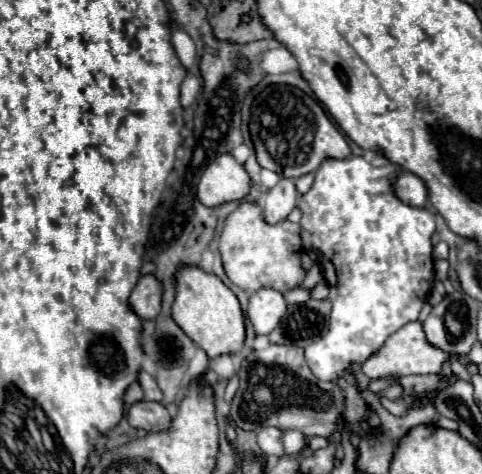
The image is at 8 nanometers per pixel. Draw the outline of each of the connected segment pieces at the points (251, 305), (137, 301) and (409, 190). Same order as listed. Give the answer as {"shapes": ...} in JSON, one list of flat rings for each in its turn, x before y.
{"shapes":[[[262,288,260,292,254,292,250,296,246,316,252,322,258,336,268,336,284,316,284,308,286,300,280,292]],[[142,276,136,288,132,290,128,298,128,306,140,320,154,320,160,312,160,284,156,284,156,278]],[[400,172,396,184,396,194,400,196,400,200,404,200,410,206,416,208,428,208,428,188,424,184,422,178,418,178,412,172]]]}

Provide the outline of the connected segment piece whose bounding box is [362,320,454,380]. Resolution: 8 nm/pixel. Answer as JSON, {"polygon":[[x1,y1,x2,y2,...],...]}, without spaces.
{"polygon":[[414,320,404,324,398,332,394,332,388,338,388,344,384,344,384,348,372,356,372,360,368,360,368,364,364,364,364,374,372,380,384,378,384,376,408,376,408,374,432,374,432,372,440,372,442,364,448,362,450,358,454,358,454,354,444,352,442,348,430,344,426,340,422,322]]}

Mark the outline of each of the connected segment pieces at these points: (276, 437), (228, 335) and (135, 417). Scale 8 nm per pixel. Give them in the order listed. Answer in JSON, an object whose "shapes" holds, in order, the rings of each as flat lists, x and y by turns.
{"shapes":[[[262,428,258,432,258,446,266,456,272,458,280,458,284,454,284,446,282,446,282,432,278,428]],[[182,266,174,274,176,298,172,304,174,322,200,346,208,356,234,354,244,342,244,316,238,298,234,292,210,272,204,272,198,266]],[[134,402,128,408,128,424,138,430,152,430,156,424,164,424,168,420,168,410,160,402]]]}

